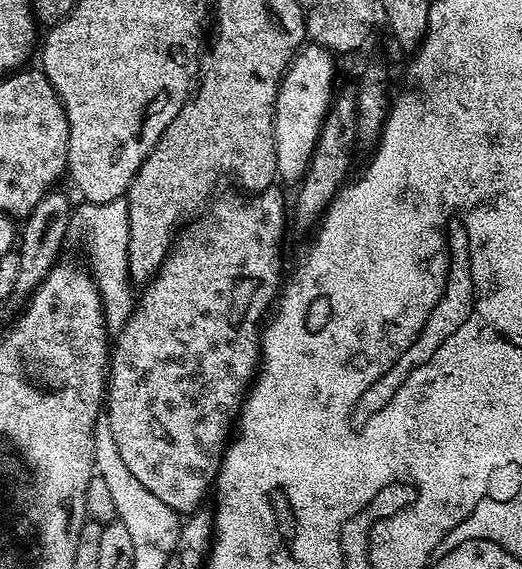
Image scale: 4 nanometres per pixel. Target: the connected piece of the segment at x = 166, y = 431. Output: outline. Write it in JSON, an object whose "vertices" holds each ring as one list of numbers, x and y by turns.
{"vertices":[[270,188,267,190,262,190,260,192,254,193,249,196,249,199,244,202,241,198,225,198,219,201,213,208,213,216,210,218,207,226,199,226,193,232,183,235,180,239,179,237,174,241,172,248,166,253,165,257,162,259,162,263,157,267,157,273,149,279,148,282,144,283,143,289,145,290,141,294,141,299,137,303,134,301,132,303,133,311,130,312,127,322,124,324,121,332,117,336,117,342,111,348,110,355,110,365,107,370,107,395,105,398,105,409,107,408,107,419,105,419,106,425,111,432,111,440,115,441,115,448,119,450,119,457,123,460,123,464,127,466,128,471,131,472,131,476,137,480,138,484,144,490,144,493,148,495,152,501,159,502,161,505,165,506,169,510,176,510,178,515,185,516,193,510,201,502,201,497,205,494,205,489,210,489,211,483,215,478,215,467,219,462,218,451,226,445,227,439,230,437,231,431,235,426,235,419,241,409,241,403,245,401,247,397,247,391,250,389,251,383,254,381,255,375,259,369,259,363,261,361,261,343,259,341,261,337,261,331,263,329,263,319,266,317,267,311,278,301,279,298,279,287,282,285,281,282,281,242,283,240,283,234,285,232,285,202,281,199,281,194,277,191,277,188]]}

